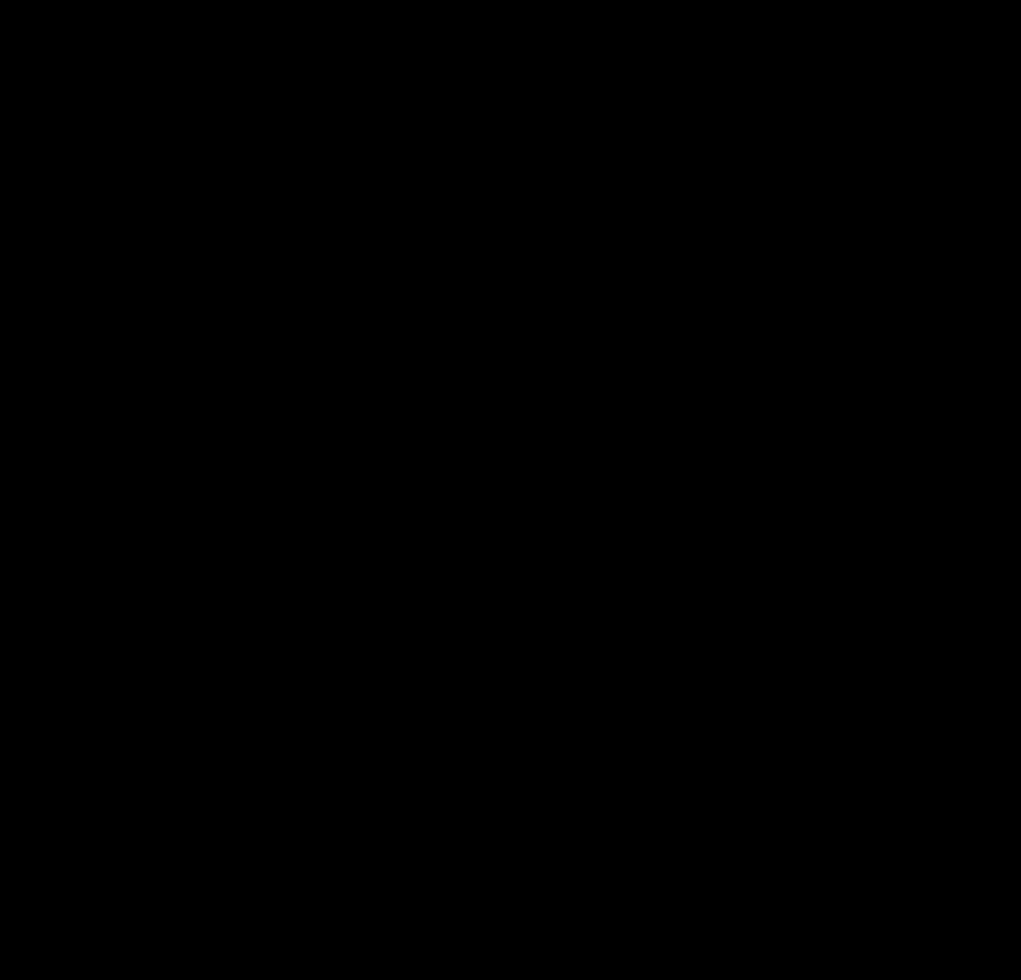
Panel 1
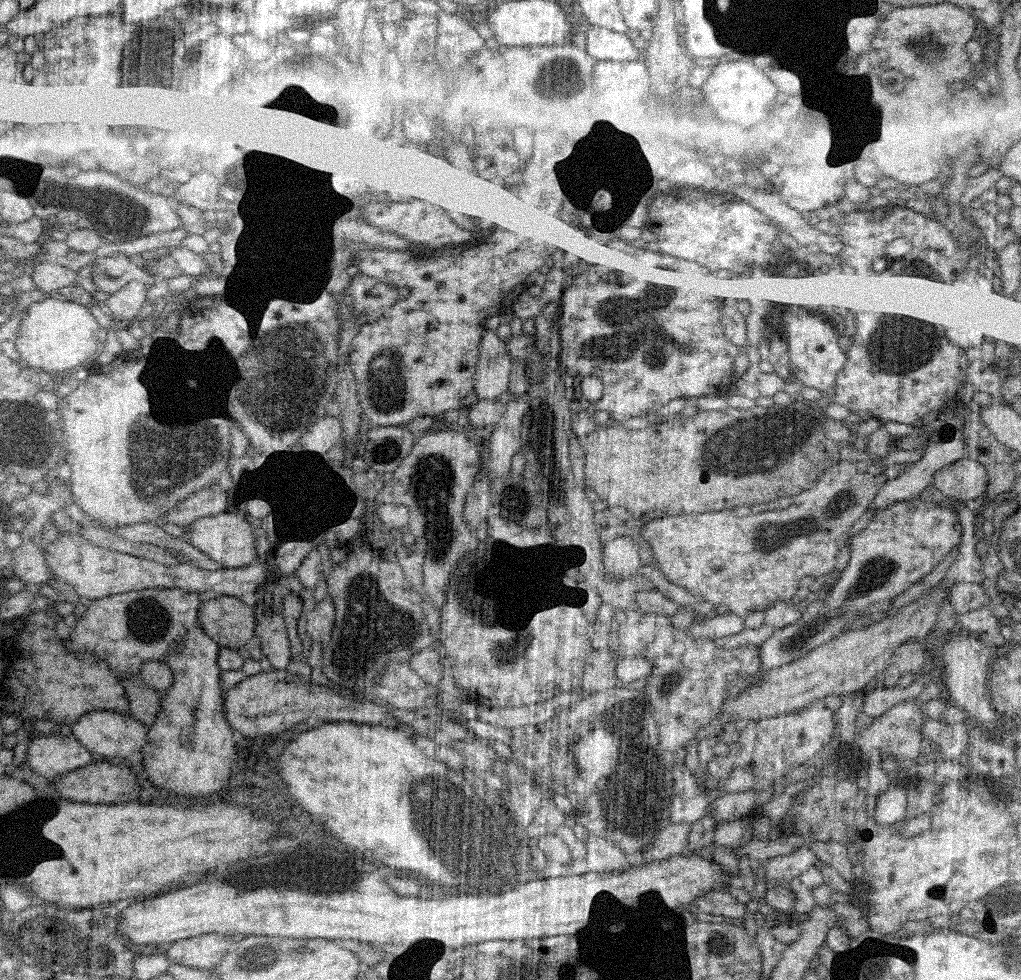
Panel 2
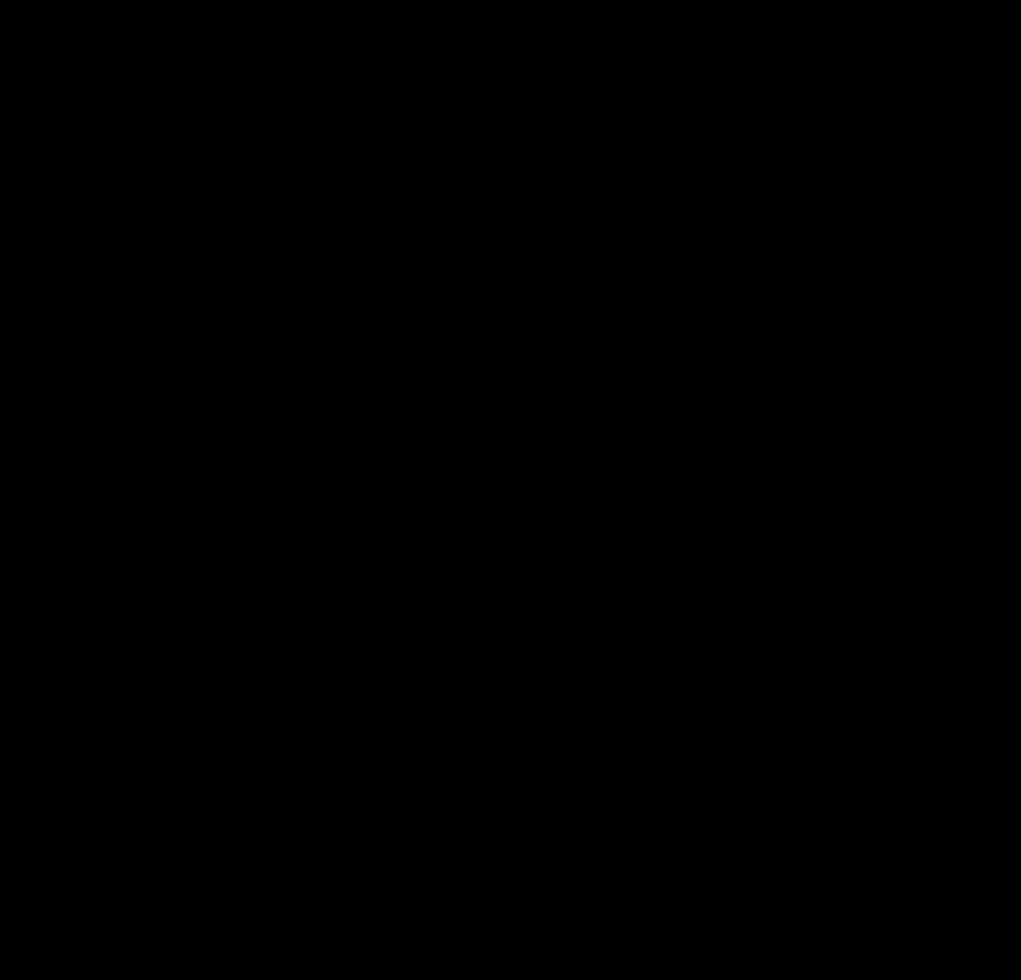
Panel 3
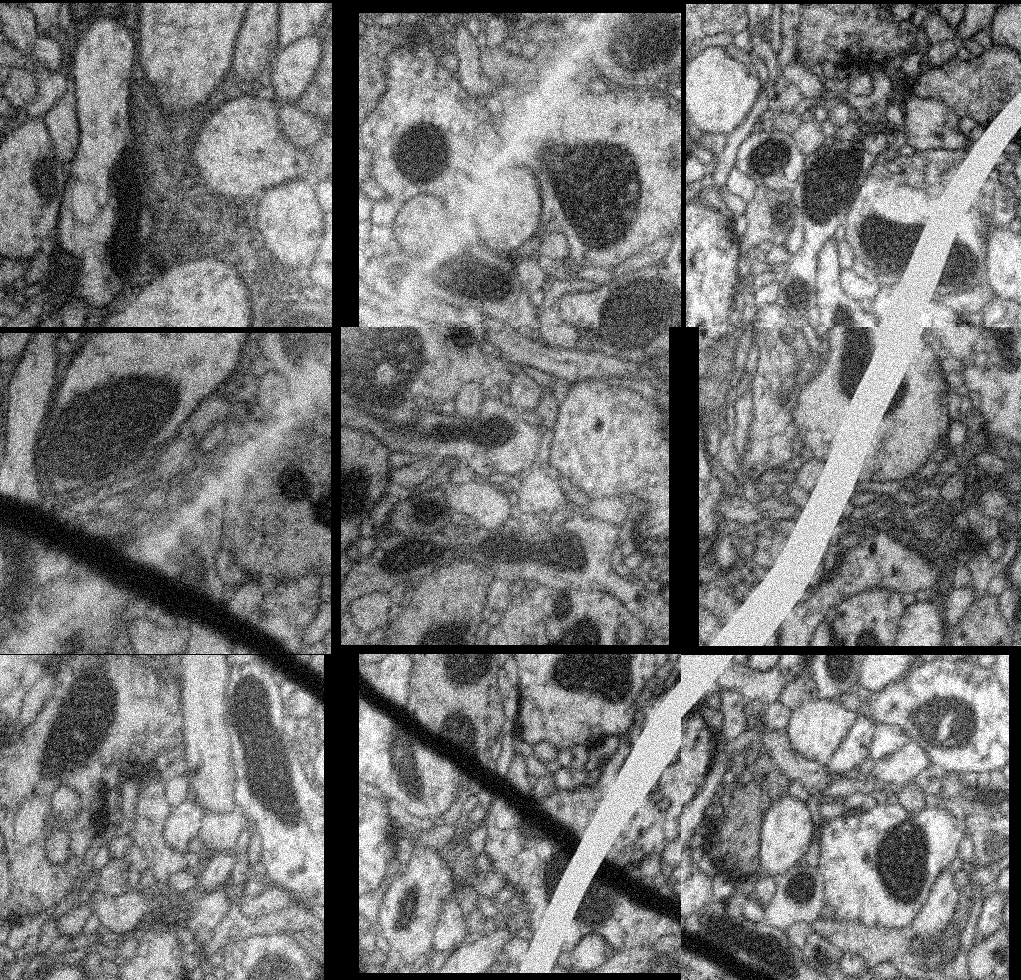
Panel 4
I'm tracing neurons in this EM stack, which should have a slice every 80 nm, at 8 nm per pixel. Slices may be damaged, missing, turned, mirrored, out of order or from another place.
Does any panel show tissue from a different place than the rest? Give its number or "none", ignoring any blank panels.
none

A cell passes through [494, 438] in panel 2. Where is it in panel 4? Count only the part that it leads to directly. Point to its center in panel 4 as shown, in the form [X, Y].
[489, 509]

